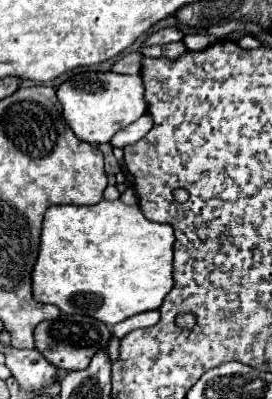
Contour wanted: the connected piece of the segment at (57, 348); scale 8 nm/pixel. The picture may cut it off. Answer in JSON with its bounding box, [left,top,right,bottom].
[34,314,112,370]

